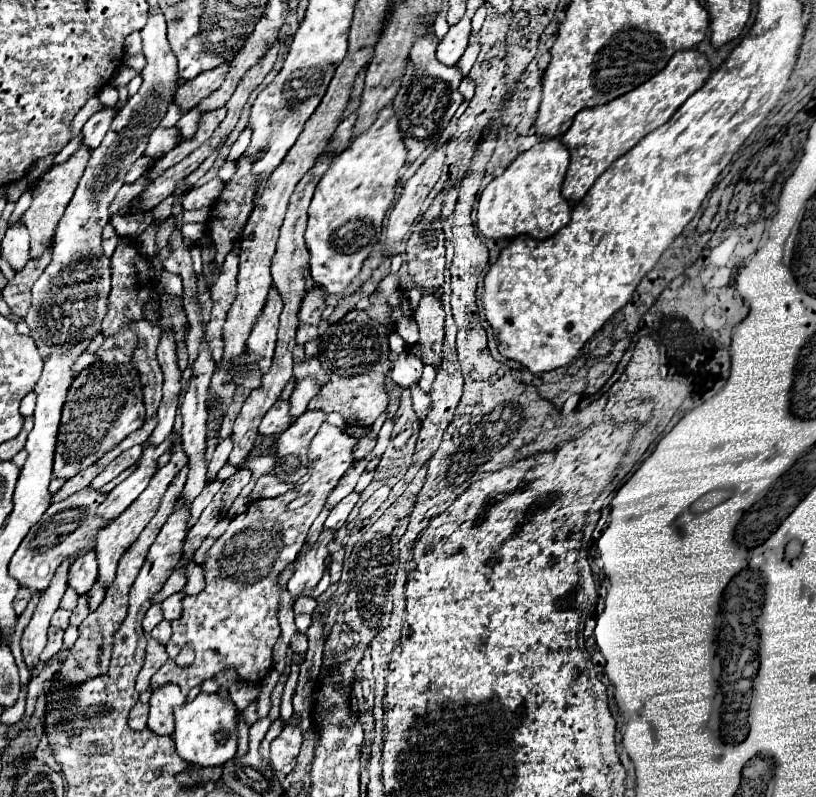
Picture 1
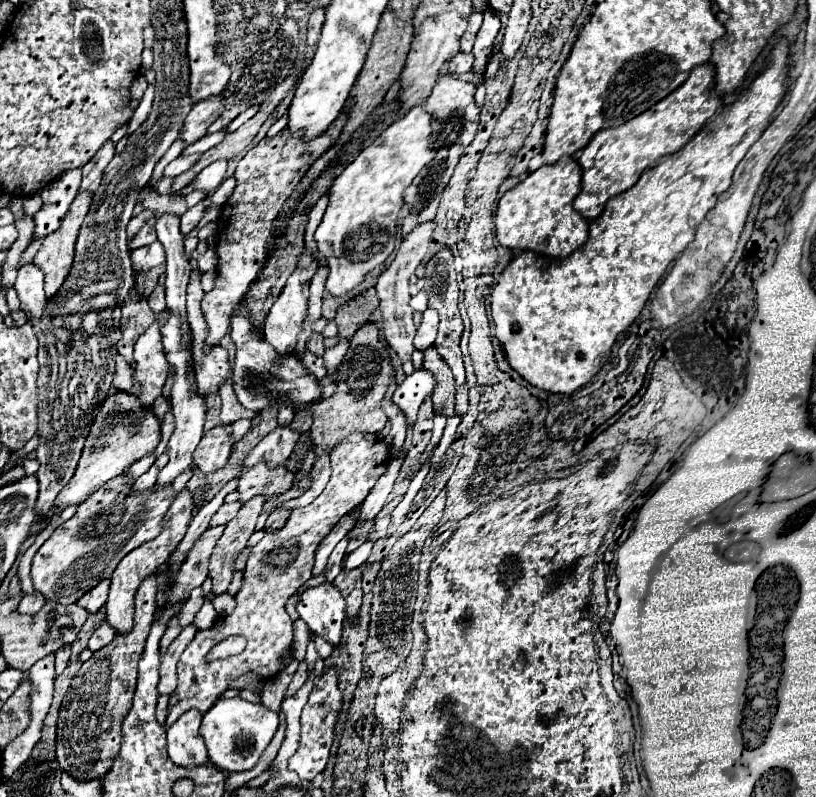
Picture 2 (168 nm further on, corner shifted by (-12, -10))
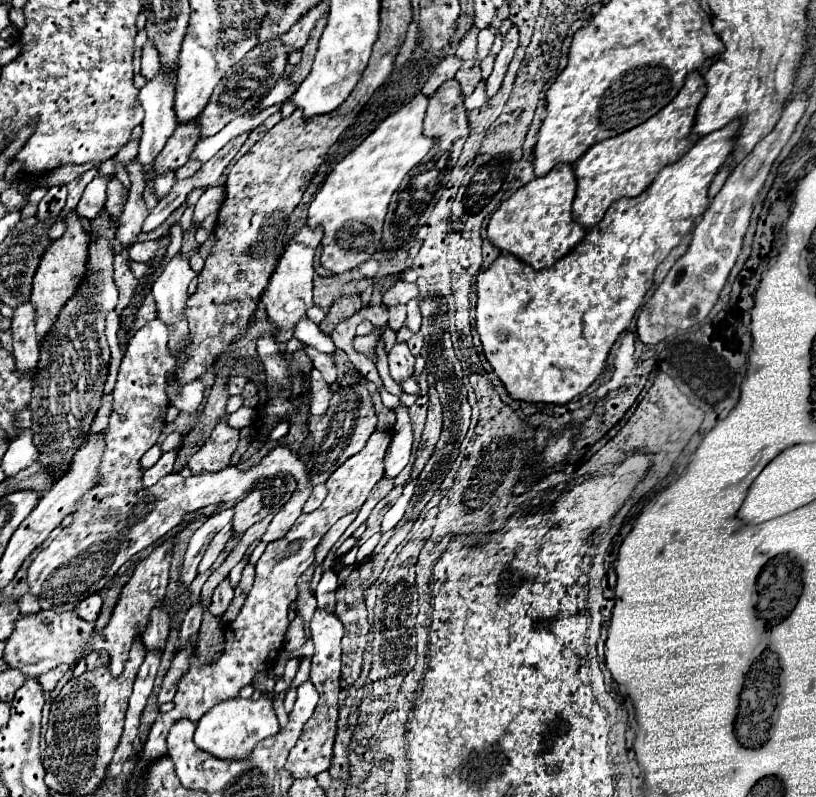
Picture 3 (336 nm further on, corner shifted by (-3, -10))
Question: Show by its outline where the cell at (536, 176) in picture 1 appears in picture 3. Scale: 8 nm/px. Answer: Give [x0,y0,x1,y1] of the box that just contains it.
[486,164,586,270]

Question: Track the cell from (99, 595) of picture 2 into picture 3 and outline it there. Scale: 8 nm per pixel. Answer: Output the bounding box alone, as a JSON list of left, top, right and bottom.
[76,594,102,622]

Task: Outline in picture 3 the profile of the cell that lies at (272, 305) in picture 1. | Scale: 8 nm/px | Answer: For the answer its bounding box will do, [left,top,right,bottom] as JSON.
[262,226,322,342]

